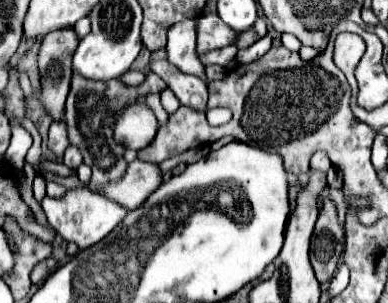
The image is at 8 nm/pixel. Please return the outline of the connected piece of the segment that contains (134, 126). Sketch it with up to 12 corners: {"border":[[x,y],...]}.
{"border":[[133,104],[115,120],[115,142],[141,150],[157,132],[147,106]]}

